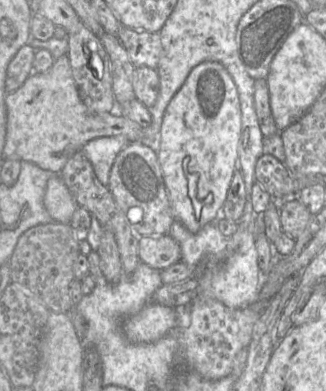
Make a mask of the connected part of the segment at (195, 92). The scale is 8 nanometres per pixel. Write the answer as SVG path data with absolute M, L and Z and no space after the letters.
M205 61L196 65L169 102L155 144L173 214L191 233L224 217L223 205L238 162L240 135L241 109L233 79L219 62Z

